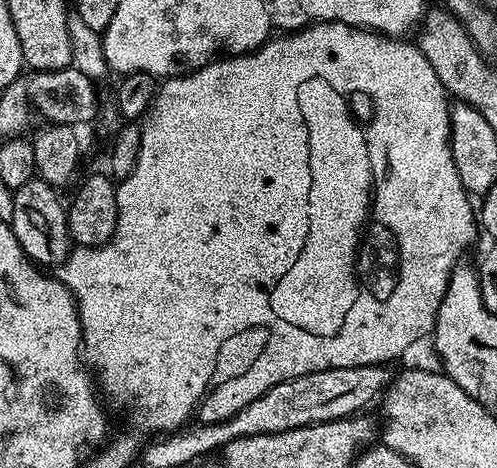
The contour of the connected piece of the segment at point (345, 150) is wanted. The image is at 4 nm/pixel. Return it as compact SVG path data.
M312 23L308 27L293 33L282 33L277 37L266 40L262 46L254 51L234 53L230 59L222 59L219 63L207 62L199 66L191 75L175 74L167 78L166 83L157 88L154 102L148 112L148 118L141 128L142 143L139 145L139 155L129 176L117 184L118 192L118 220L116 221L116 233L110 238L105 247L79 247L73 248L74 252L61 264L60 278L62 284L74 294L74 300L78 302L78 316L82 326L82 345L85 358L96 376L97 386L101 394L107 400L119 403L130 414L130 423L138 431L154 431L150 433L169 433L181 431L184 427L199 423L219 423L230 419L240 409L256 397L268 393L272 385L280 385L292 377L304 377L304 373L316 373L324 369L344 369L356 365L389 364L389 359L398 359L413 343L418 343L422 338L429 336L434 330L434 323L438 319L440 301L444 301L450 274L459 266L462 254L470 247L474 234L479 234L480 227L476 222L476 211L470 208L471 196L464 189L460 181L460 173L456 171L456 161L452 161L452 149L450 148L450 109L451 100L448 98L440 77L436 77L436 69L428 65L428 57L413 42L403 41L398 37L380 35L376 31L367 31L361 27L353 27L347 23Z

